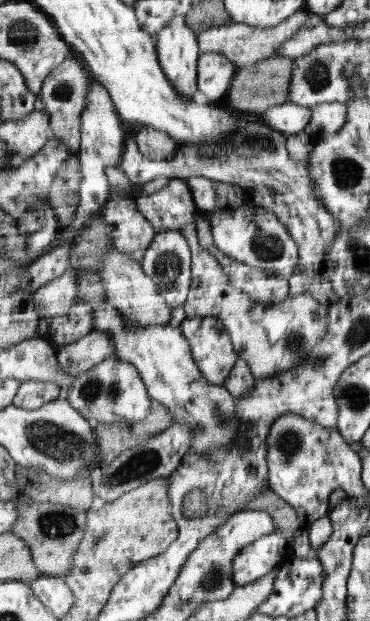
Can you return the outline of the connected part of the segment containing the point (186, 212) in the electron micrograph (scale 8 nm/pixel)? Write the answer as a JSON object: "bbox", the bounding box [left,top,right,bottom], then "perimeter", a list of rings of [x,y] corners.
{"bbox":[134,179,198,232],"perimeter":[[[170,179],[169,183],[162,189],[155,191],[152,195],[139,195],[134,198],[138,209],[147,220],[152,222],[157,232],[180,231],[190,223],[194,223],[194,218],[198,216],[195,202],[193,201],[191,190],[182,179]]]}

